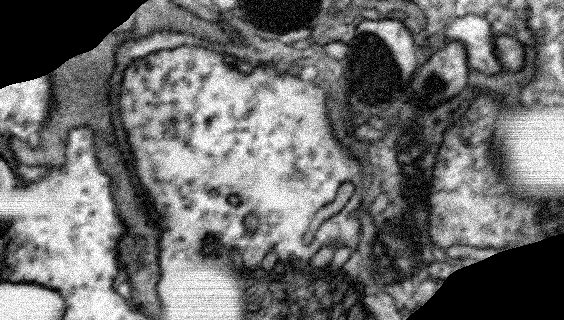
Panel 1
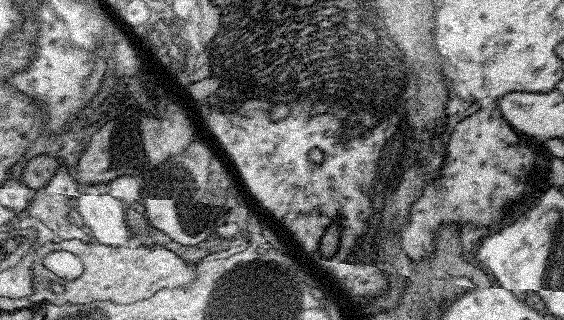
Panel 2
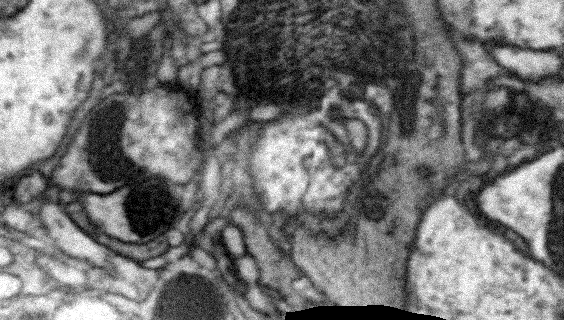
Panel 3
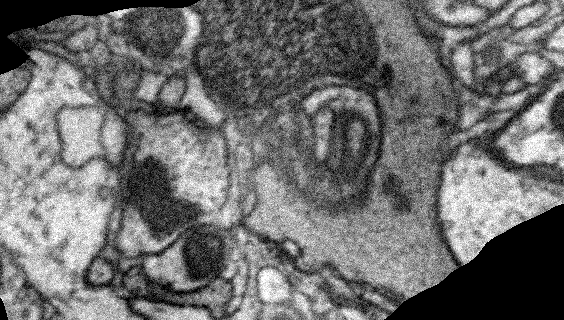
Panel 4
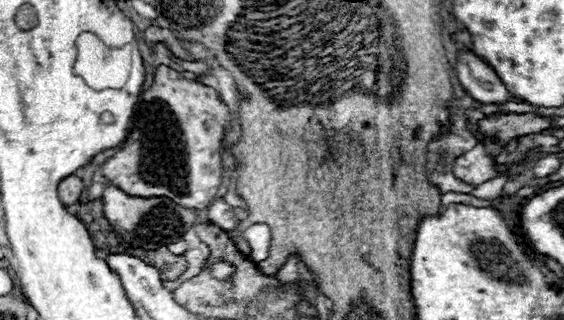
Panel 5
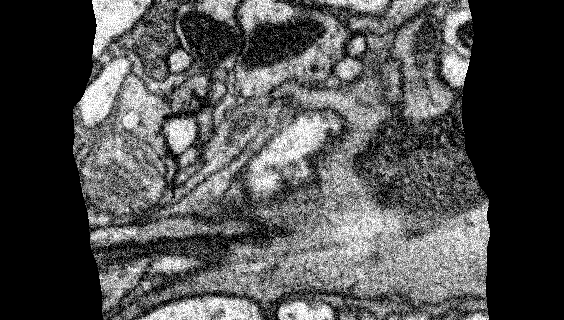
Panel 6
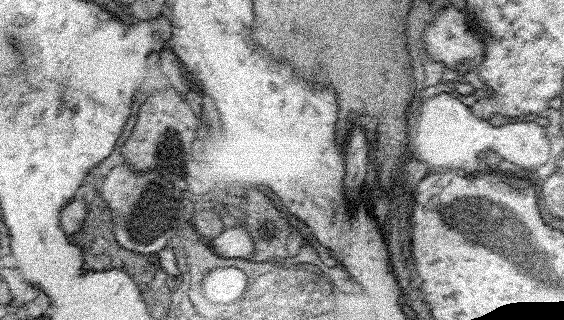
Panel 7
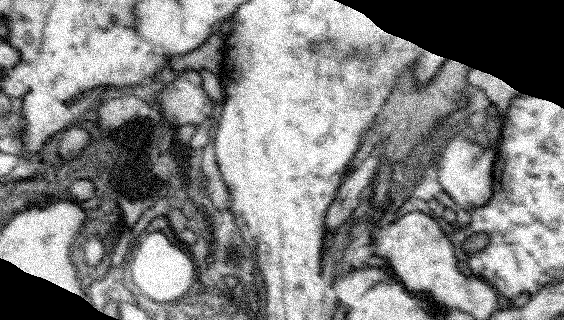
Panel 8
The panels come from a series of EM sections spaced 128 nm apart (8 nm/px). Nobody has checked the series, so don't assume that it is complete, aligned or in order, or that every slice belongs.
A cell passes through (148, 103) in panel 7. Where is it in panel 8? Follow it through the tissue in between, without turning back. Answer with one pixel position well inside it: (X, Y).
(184, 103)

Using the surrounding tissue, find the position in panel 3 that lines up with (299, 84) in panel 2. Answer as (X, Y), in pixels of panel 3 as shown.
(311, 70)

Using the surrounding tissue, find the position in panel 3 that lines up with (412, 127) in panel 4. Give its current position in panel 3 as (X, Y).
(408, 141)

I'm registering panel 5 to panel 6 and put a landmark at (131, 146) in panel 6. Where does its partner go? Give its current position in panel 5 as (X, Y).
(245, 302)

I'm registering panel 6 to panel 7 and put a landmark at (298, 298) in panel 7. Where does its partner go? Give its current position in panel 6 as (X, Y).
(138, 183)

